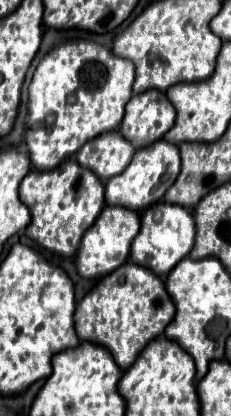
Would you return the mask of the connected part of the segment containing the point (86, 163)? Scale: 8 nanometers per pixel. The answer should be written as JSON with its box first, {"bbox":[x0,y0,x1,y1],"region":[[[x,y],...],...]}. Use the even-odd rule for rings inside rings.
{"bbox":[77,130,135,182],"region":[[[115,130],[89,140],[77,152],[77,162],[79,166],[95,172],[101,182],[107,182],[129,166],[133,154],[135,148]]]}

